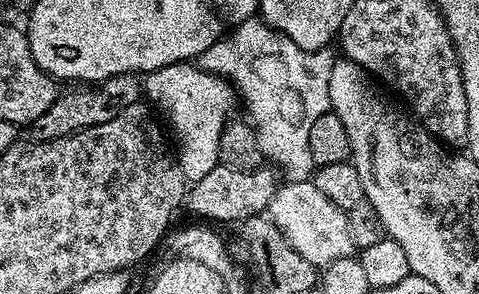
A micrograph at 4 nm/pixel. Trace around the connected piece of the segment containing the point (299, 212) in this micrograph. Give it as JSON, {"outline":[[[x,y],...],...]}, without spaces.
{"outline":[[[314,181],[282,183],[267,204],[265,216],[281,230],[290,245],[317,268],[325,268],[337,260],[350,259],[356,255],[357,249],[349,234],[346,211],[333,206],[316,188]]]}

